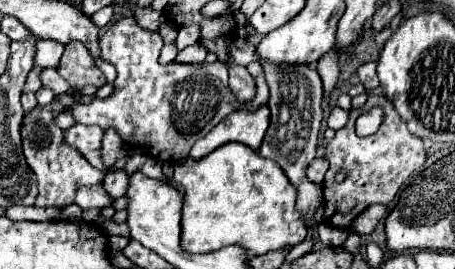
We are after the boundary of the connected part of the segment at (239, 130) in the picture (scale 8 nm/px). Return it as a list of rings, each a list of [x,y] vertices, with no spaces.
[[[261,107],[257,113],[241,113],[241,111],[231,113],[229,117],[225,117],[225,121],[221,121],[205,137],[201,137],[201,141],[197,141],[189,155],[193,159],[201,159],[211,151],[215,151],[217,147],[231,141],[243,143],[257,151],[267,127],[269,127],[269,107]]]

